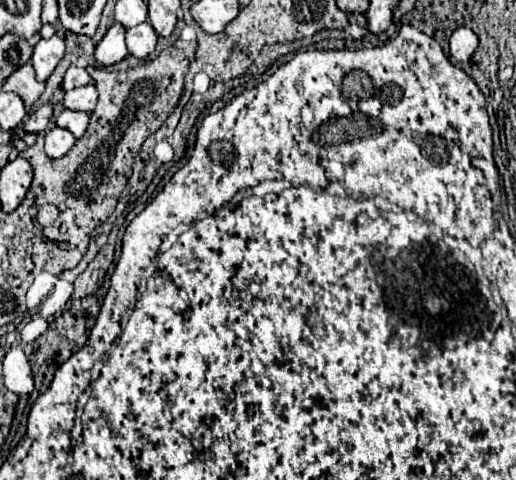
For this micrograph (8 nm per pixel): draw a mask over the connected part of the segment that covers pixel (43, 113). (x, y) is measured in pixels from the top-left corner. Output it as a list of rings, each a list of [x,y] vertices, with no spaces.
[[[45,103],[39,109],[35,109],[33,113],[29,113],[27,119],[21,123],[21,127],[17,127],[17,129],[21,129],[23,133],[39,133],[39,131],[45,131],[51,117],[53,117],[53,107],[51,107],[51,103]]]

